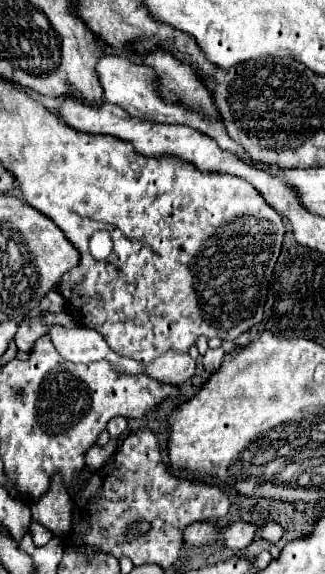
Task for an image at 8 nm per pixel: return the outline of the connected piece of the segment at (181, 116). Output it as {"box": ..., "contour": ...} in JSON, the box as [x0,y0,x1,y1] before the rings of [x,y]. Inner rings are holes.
{"box":[96,54,246,158],"contour":[[[100,54],[98,62],[96,62],[96,72],[104,90],[104,100],[112,102],[116,106],[120,106],[122,110],[126,110],[130,116],[140,118],[140,120],[152,120],[152,122],[162,122],[162,124],[186,124],[190,128],[200,130],[206,136],[212,136],[220,148],[246,158],[242,146],[238,146],[234,140],[230,140],[230,136],[224,130],[222,122],[214,122],[210,124],[208,118],[196,114],[196,112],[188,112],[184,106],[180,104],[166,104],[158,94],[156,88],[152,86],[154,80],[154,72],[150,68],[144,68],[142,64],[134,64],[130,62],[126,56],[114,56],[114,54]]]}

